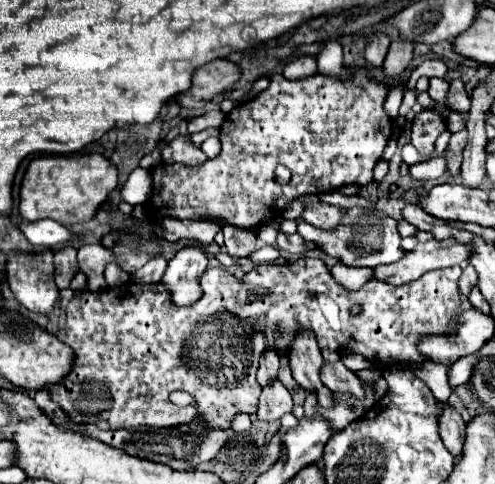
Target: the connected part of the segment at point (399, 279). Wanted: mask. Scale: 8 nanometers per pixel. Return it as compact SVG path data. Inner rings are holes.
M430 240L406 252L406 256L402 256L398 262L380 264L380 266L374 266L372 270L376 280L384 280L386 284L400 286L420 278L428 270L462 264L468 258L470 258L470 246L466 244L452 244L448 248L442 248L440 244L436 244L436 240Z

